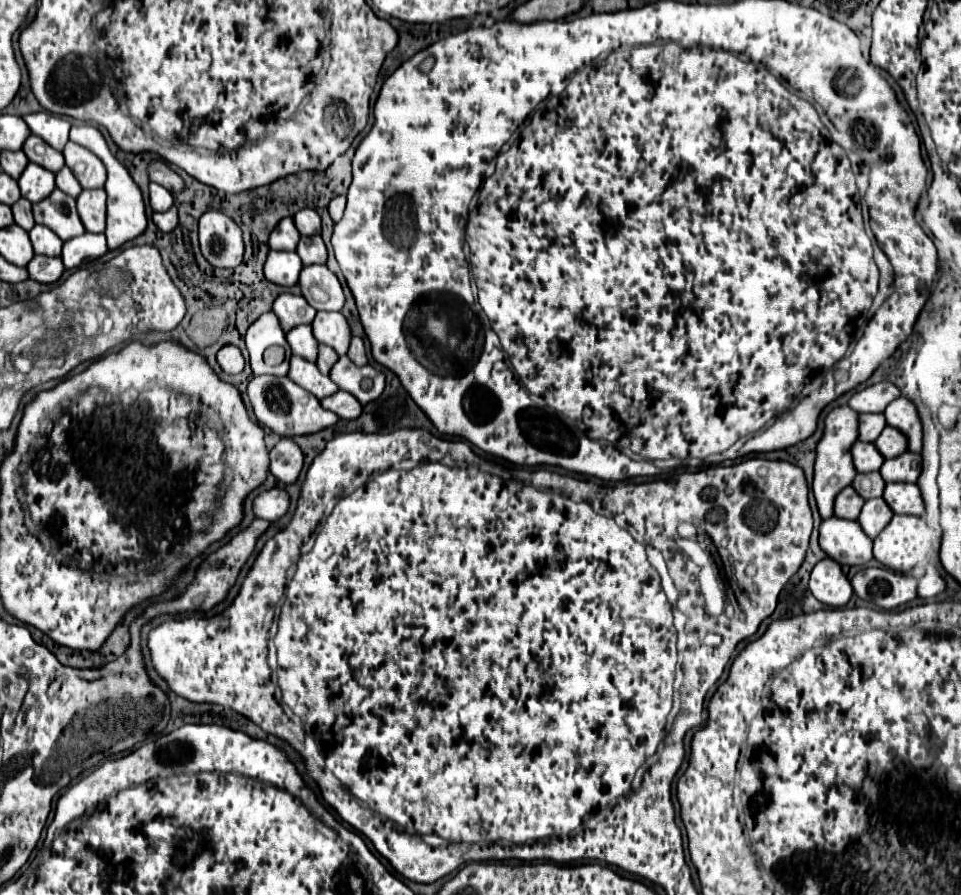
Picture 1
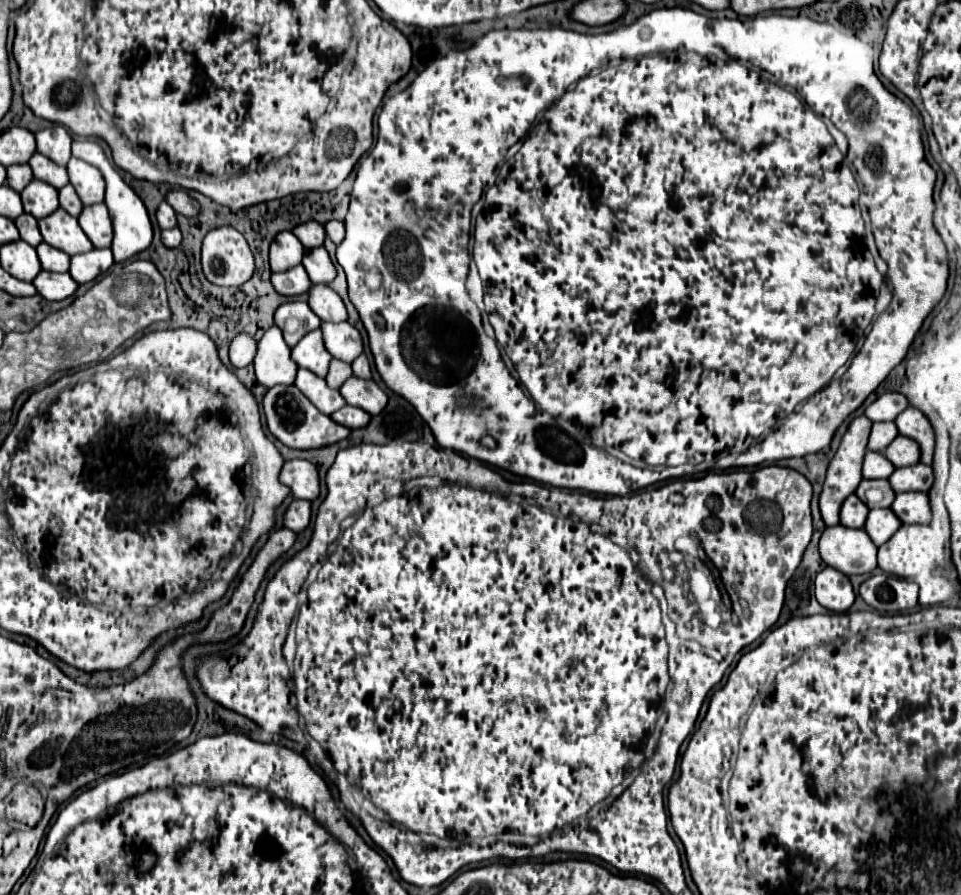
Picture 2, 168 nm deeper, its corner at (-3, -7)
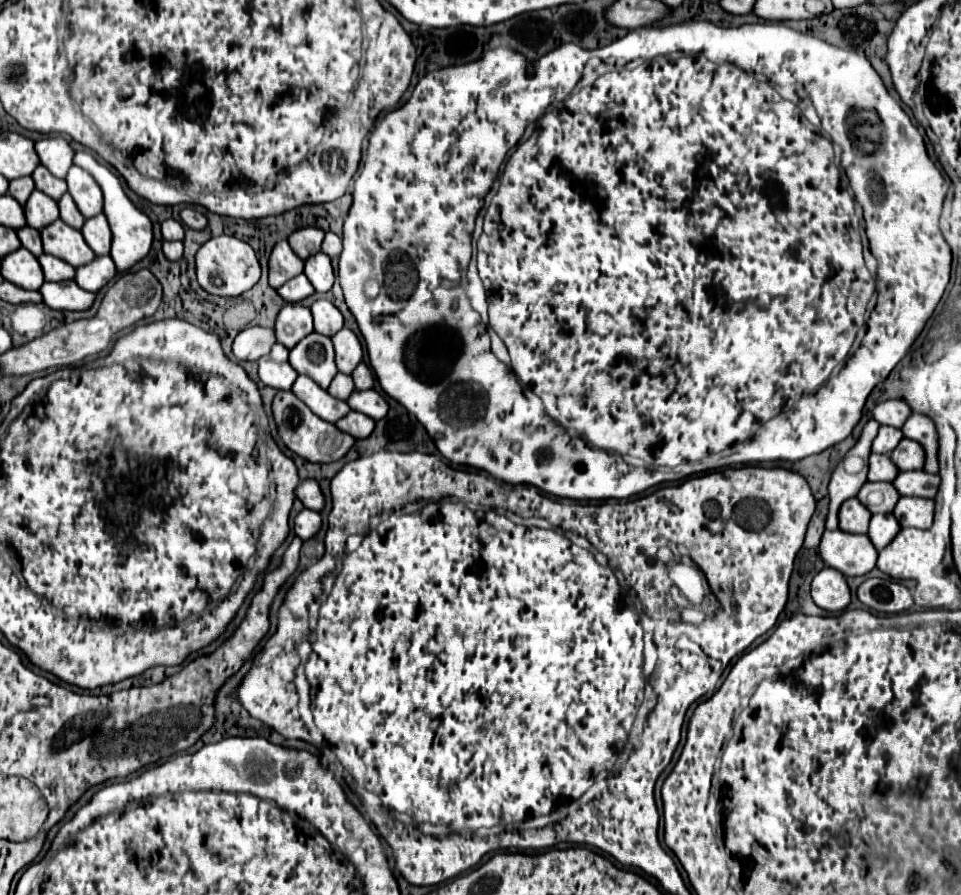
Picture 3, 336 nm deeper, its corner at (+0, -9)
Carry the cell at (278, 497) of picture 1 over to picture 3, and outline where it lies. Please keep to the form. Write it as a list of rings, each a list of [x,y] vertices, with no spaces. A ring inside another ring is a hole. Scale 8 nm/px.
[[[302,508],[294,518],[294,534],[302,540],[312,538],[320,530],[320,526],[322,526],[320,514],[314,510],[308,510],[308,508]]]

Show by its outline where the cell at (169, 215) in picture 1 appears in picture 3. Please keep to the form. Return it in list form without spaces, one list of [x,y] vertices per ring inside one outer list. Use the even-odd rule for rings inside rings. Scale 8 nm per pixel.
[[[164,240],[164,244],[162,244],[162,250],[164,250],[164,254],[166,254],[168,260],[178,260],[182,256],[182,248],[184,246],[182,246],[180,240],[174,240],[174,242]]]

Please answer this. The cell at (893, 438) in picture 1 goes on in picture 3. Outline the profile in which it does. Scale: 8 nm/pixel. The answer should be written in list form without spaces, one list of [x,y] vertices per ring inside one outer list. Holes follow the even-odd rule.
[[[902,438],[892,450],[890,460],[898,466],[898,470],[920,470],[924,466],[924,450],[918,442]]]

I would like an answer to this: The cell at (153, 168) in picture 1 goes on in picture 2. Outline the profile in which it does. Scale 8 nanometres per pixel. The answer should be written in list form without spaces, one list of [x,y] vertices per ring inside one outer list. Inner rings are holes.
[[[173,190],[173,192],[169,192],[167,194],[167,202],[173,206],[173,210],[177,212],[177,214],[183,214],[183,216],[187,216],[187,218],[195,218],[195,216],[199,216],[199,212],[201,212],[201,206],[199,206],[199,202],[195,202],[191,196],[187,196],[187,192],[183,192],[183,190]]]

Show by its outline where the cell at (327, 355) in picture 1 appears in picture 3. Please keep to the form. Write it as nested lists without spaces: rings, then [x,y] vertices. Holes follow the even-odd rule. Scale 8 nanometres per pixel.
[[[338,372],[328,388],[328,392],[334,396],[334,398],[340,398],[340,400],[346,400],[350,396],[350,392],[354,390],[354,382],[352,382],[352,376],[350,374],[342,374]]]

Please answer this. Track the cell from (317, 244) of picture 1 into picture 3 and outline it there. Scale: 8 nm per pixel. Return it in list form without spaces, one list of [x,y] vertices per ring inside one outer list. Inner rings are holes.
[[[318,252],[310,256],[310,260],[306,260],[304,274],[308,276],[316,292],[328,292],[334,284],[334,270],[330,264],[330,258],[324,252]]]

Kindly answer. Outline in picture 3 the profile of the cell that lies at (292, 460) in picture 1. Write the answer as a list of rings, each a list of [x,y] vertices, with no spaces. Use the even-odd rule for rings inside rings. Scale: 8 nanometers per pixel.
[[[304,478],[304,480],[300,480],[300,484],[298,484],[298,488],[296,488],[294,492],[296,492],[296,498],[298,498],[306,508],[316,510],[316,512],[322,510],[322,506],[324,506],[324,496],[322,496],[320,486],[318,486],[318,482],[316,482],[314,478]]]

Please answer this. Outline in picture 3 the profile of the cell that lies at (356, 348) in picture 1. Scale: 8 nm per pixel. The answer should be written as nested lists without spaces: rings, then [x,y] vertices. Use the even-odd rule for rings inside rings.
[[[360,362],[360,364],[356,366],[356,370],[352,372],[352,378],[354,378],[354,384],[356,384],[358,390],[368,390],[368,388],[374,386],[372,372],[370,372],[370,368],[368,368],[364,362]]]

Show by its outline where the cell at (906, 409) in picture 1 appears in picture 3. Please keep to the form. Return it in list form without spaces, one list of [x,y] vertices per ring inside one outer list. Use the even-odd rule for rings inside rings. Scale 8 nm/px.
[[[912,414],[906,424],[902,426],[902,432],[906,438],[916,440],[924,452],[926,452],[926,464],[924,470],[930,474],[938,472],[938,436],[936,436],[936,428],[934,422],[924,416],[924,414]]]

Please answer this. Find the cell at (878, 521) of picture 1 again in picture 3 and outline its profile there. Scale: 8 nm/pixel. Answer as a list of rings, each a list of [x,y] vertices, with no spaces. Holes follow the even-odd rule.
[[[874,514],[868,528],[868,538],[876,546],[876,550],[882,550],[892,542],[892,538],[900,532],[900,524],[894,518],[894,514]]]

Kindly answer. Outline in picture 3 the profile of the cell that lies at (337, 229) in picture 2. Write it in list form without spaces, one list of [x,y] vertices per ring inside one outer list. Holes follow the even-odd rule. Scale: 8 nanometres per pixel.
[[[326,232],[326,236],[324,236],[324,242],[322,242],[322,252],[324,252],[324,254],[328,254],[330,258],[334,258],[334,256],[340,256],[340,252],[342,252],[340,236],[336,236],[334,232]]]

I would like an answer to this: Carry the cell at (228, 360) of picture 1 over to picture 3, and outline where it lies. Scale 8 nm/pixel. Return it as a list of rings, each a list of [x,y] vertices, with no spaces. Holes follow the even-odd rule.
[[[254,326],[254,328],[242,330],[234,338],[232,352],[234,352],[234,356],[236,356],[238,362],[242,362],[242,360],[258,360],[260,356],[264,356],[264,354],[270,352],[270,348],[272,348],[274,342],[276,342],[274,330]]]

